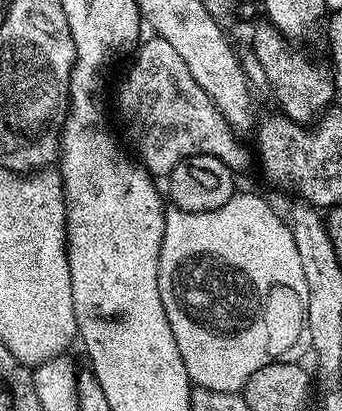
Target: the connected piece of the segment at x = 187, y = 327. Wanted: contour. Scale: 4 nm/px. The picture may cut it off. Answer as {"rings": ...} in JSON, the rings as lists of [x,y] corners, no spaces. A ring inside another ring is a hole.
{"rings":[[[237,191],[220,208],[212,208],[209,212],[187,212],[181,208],[165,211],[164,237],[160,243],[158,262],[158,290],[166,318],[170,322],[170,330],[174,334],[174,342],[186,366],[186,374],[197,389],[239,393],[250,374],[289,355],[288,351],[280,350],[280,340],[288,338],[288,322],[296,322],[296,316],[301,316],[304,320],[307,318],[307,302],[296,296],[296,292],[307,292],[306,284],[296,284],[296,276],[303,276],[302,265],[289,225],[283,219],[280,221],[279,214],[262,197],[255,196],[252,192]]]}

